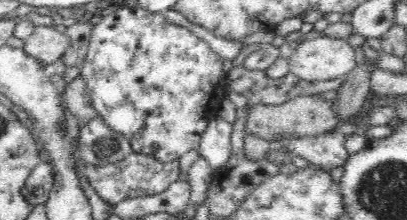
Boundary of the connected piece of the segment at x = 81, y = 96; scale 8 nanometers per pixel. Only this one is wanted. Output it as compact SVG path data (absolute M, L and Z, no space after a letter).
M81 74L68 84L64 95L68 103L68 109L72 112L74 118L77 119L79 126L83 127L94 121L98 114L92 105L87 83L83 80Z

